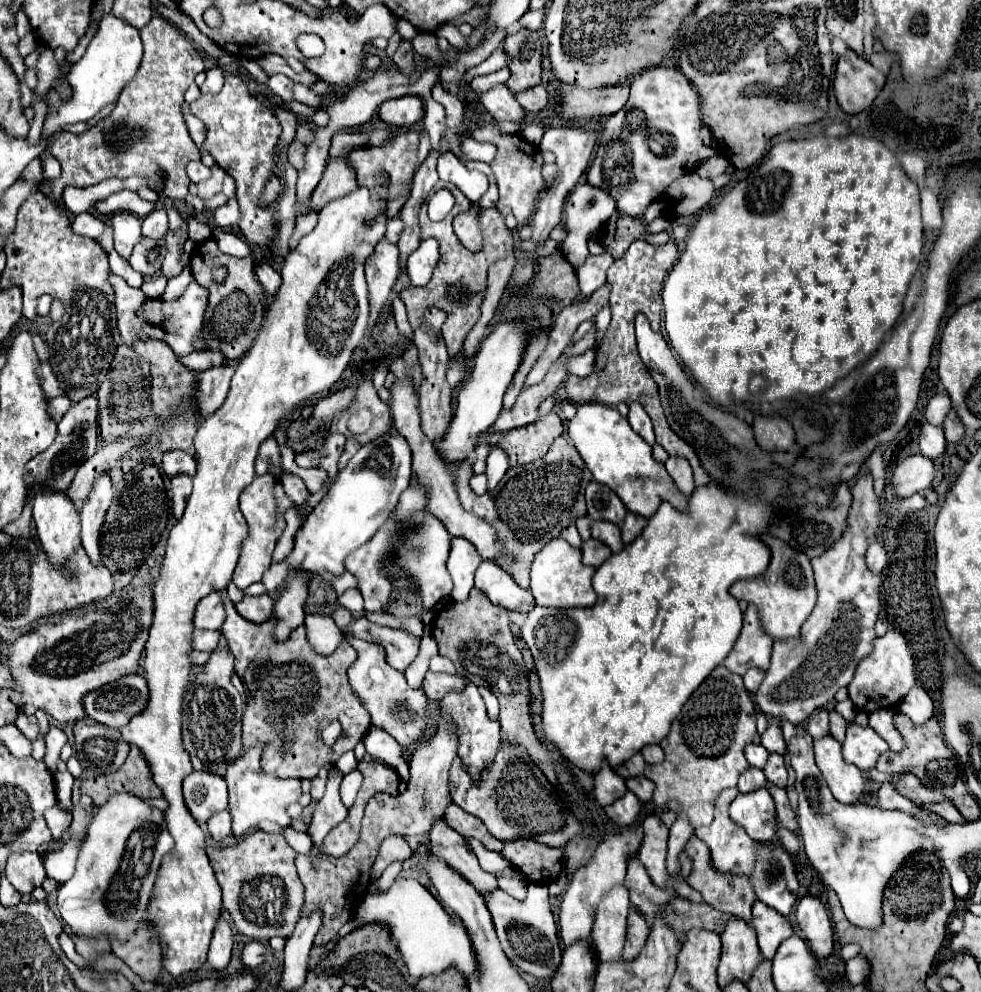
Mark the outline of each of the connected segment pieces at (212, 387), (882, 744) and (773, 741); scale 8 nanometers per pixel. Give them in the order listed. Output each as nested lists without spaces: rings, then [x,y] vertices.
[[[234,365],[210,367],[198,373],[196,401],[198,409],[202,411],[202,419],[212,415],[224,403],[232,375],[234,375]]]
[[[856,723],[848,725],[846,739],[842,743],[842,755],[846,763],[868,771],[876,765],[884,751],[888,751],[888,743],[872,727],[862,727]]]
[[[770,721],[768,729],[762,733],[762,745],[764,745],[768,751],[780,753],[780,755],[786,751],[784,737],[782,737],[782,729],[780,729],[778,721]]]

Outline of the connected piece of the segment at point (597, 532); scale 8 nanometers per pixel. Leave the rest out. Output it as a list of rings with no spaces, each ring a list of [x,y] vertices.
[[[592,521],[590,525],[592,525],[592,537],[606,543],[612,549],[612,553],[618,553],[624,547],[624,543],[620,539],[620,527],[618,525],[614,525],[610,521],[608,523],[606,521]]]

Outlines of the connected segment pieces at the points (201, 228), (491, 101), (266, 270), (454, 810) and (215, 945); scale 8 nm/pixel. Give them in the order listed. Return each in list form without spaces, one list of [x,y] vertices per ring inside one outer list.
[[[190,219],[188,225],[192,227],[192,229],[190,229],[190,239],[192,239],[192,241],[204,241],[204,239],[208,239],[208,237],[212,235],[210,227],[208,227],[208,225],[196,225],[196,219]]]
[[[502,83],[482,93],[480,101],[492,113],[496,121],[516,121],[518,123],[524,119],[524,109],[518,105],[518,101],[512,97],[512,93]]]
[[[262,263],[256,267],[256,277],[258,277],[262,289],[268,293],[268,297],[276,295],[276,291],[280,289],[280,283],[282,283],[278,271],[274,271],[268,263]]]
[[[452,803],[452,805],[446,809],[444,817],[446,817],[448,825],[450,825],[454,831],[458,831],[462,837],[474,837],[474,839],[480,839],[480,843],[482,843],[486,849],[502,853],[504,843],[498,841],[498,839],[494,839],[494,837],[488,833],[486,825],[482,825],[482,821],[478,821],[478,819],[472,817],[470,813],[462,811],[458,805]]]
[[[220,919],[218,927],[214,929],[212,943],[210,943],[208,965],[216,971],[222,971],[228,967],[230,955],[232,955],[232,929],[224,919]]]

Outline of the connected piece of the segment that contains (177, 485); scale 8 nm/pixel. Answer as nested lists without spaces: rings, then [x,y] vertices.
[[[178,475],[172,479],[172,511],[174,511],[174,519],[180,521],[182,513],[186,509],[186,501],[192,493],[192,479],[186,475]]]

